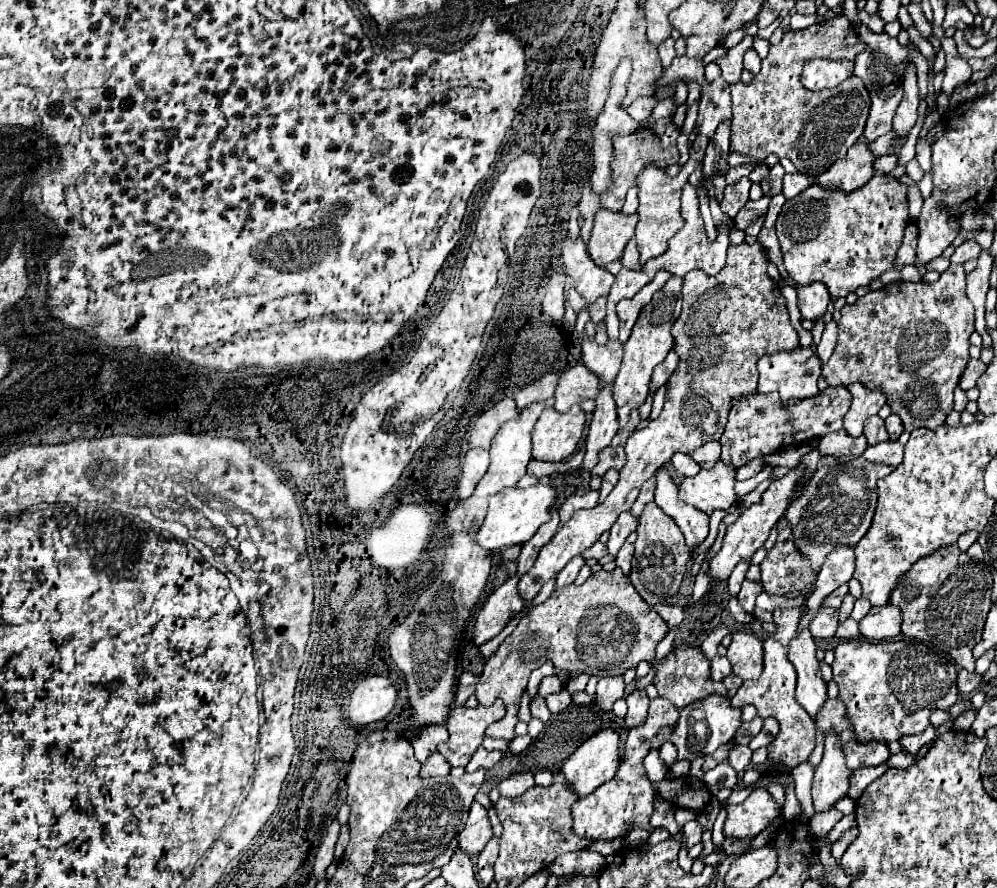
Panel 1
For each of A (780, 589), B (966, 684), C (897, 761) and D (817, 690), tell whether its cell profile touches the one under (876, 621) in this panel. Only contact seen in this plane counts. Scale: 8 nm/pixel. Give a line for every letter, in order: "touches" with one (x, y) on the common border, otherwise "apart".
A: apart
B: apart
C: apart
D: apart

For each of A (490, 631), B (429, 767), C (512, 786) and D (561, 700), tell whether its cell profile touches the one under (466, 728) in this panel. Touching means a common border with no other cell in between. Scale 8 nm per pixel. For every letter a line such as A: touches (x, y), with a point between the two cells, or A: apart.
A: apart
B: touches (444, 758)
C: apart
D: apart

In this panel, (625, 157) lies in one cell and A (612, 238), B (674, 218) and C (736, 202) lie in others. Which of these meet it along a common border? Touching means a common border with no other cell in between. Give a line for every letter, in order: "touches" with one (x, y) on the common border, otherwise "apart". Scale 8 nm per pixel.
A: touches (610, 209)
B: touches (645, 166)
C: apart

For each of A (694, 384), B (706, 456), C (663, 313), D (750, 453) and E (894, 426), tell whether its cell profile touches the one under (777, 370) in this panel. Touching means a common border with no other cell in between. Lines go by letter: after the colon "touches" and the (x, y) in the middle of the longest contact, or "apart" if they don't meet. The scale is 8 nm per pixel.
A: touches (769, 354)
B: apart
C: apart
D: touches (789, 400)
E: apart

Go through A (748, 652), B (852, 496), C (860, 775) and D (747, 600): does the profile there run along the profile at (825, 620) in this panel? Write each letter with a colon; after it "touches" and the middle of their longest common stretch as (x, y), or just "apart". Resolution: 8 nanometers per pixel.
A: apart
B: apart
C: apart
D: apart

